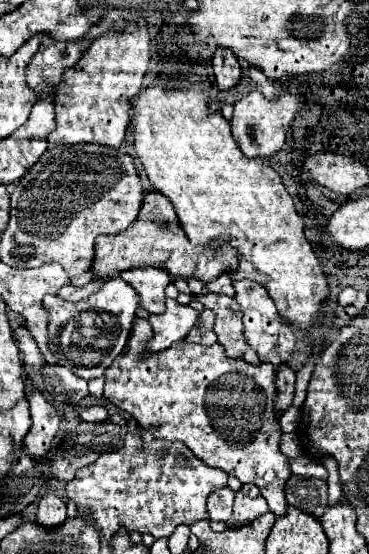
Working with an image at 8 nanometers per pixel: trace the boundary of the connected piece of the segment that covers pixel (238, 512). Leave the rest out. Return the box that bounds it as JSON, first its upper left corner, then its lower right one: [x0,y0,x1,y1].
[226,490,268,528]

